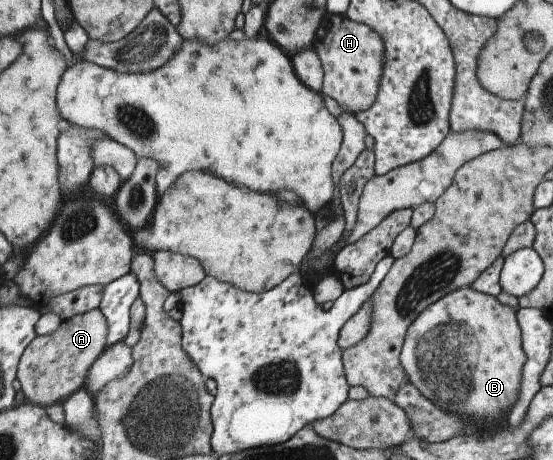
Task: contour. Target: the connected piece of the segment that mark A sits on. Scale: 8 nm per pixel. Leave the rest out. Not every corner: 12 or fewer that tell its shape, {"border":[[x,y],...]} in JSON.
{"border":[[93,309],[37,335],[16,372],[48,407],[85,386],[105,350]]}

